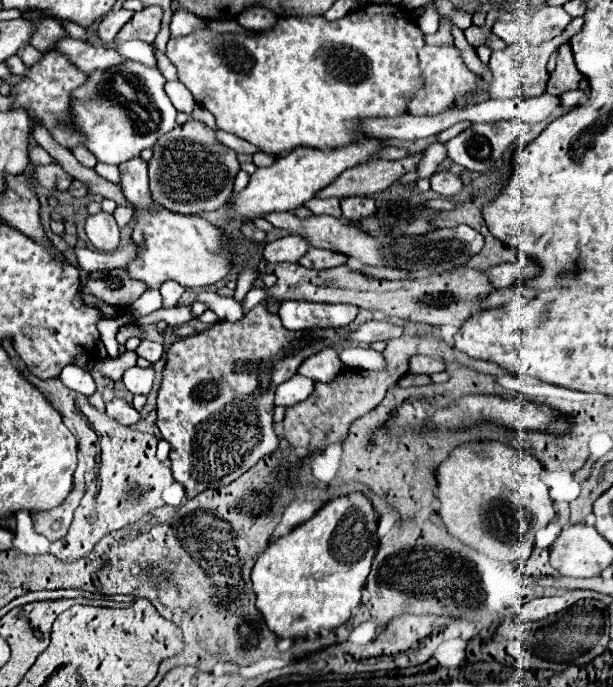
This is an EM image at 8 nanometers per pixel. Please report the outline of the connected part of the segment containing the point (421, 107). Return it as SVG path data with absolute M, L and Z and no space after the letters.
M441 44L441 46L423 46L419 50L419 66L421 66L421 80L423 86L413 94L407 102L407 114L413 116L435 116L455 106L455 102L465 100L473 92L481 88L481 78L473 74L463 58L461 50L455 44Z

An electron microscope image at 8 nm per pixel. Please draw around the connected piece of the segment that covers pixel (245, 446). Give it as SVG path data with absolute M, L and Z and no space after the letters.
M257 304L243 320L239 322L215 322L213 326L209 326L207 330L199 332L199 334L193 334L193 336L187 336L187 338L181 338L177 340L169 350L167 350L167 364L163 368L163 380L161 380L161 388L159 388L159 394L157 394L157 426L161 430L161 436L171 444L171 454L169 454L169 460L171 460L171 472L173 472L173 480L183 484L185 486L185 492L187 492L187 498L193 498L197 496L199 492L207 490L207 488L221 488L221 486L227 486L231 484L233 480L237 480L241 474L245 474L247 470L251 470L261 458L265 456L271 456L277 448L279 448L279 438L277 434L273 432L273 394L275 394L275 388L289 380L293 374L297 374L299 366L313 354L321 352L323 348L331 348L335 344L343 344L349 340L349 334L353 332L353 326L345 326L345 328L307 328L307 330L287 330L281 326L281 320L277 314L271 314L263 304Z

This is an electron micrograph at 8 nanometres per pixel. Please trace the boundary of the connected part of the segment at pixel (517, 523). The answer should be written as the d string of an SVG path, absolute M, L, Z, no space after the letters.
M483 440L483 442L467 442L467 444L457 446L457 448L451 452L451 456L439 466L439 472L437 472L437 490L439 490L437 498L439 498L439 502L441 502L439 516L441 516L443 526L447 528L449 534L457 536L459 540L467 542L469 546L473 546L473 548L477 548L477 550L483 550L483 552L491 554L491 556L497 558L497 560L505 560L505 562L515 562L515 560L517 560L517 562L523 562L523 560L527 560L529 554L531 554L531 548L533 548L533 544L535 544L535 532L537 532L539 528L547 526L549 520L555 516L553 502L551 502L551 498L549 498L549 488L547 488L547 486L541 482L541 478L539 478L541 470L543 470L543 466L541 466L535 458L531 458L527 452L519 452L519 450L515 450L515 448L511 448L509 444L503 444L503 442Z

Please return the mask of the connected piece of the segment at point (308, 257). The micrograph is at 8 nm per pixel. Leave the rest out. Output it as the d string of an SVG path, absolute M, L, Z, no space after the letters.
M309 248L309 252L299 260L299 264L313 270L325 270L325 268L335 268L339 264L347 264L347 256L331 252L331 250Z

